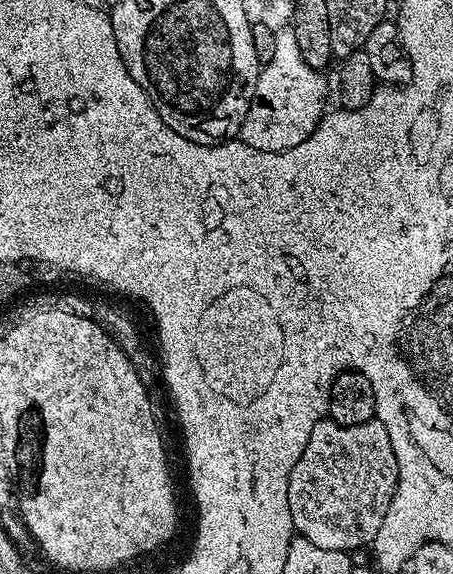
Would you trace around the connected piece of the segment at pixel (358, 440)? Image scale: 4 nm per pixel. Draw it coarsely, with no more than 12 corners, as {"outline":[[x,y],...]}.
{"outline":[[314,424],[288,477],[292,529],[371,547],[394,500],[386,424]]}

